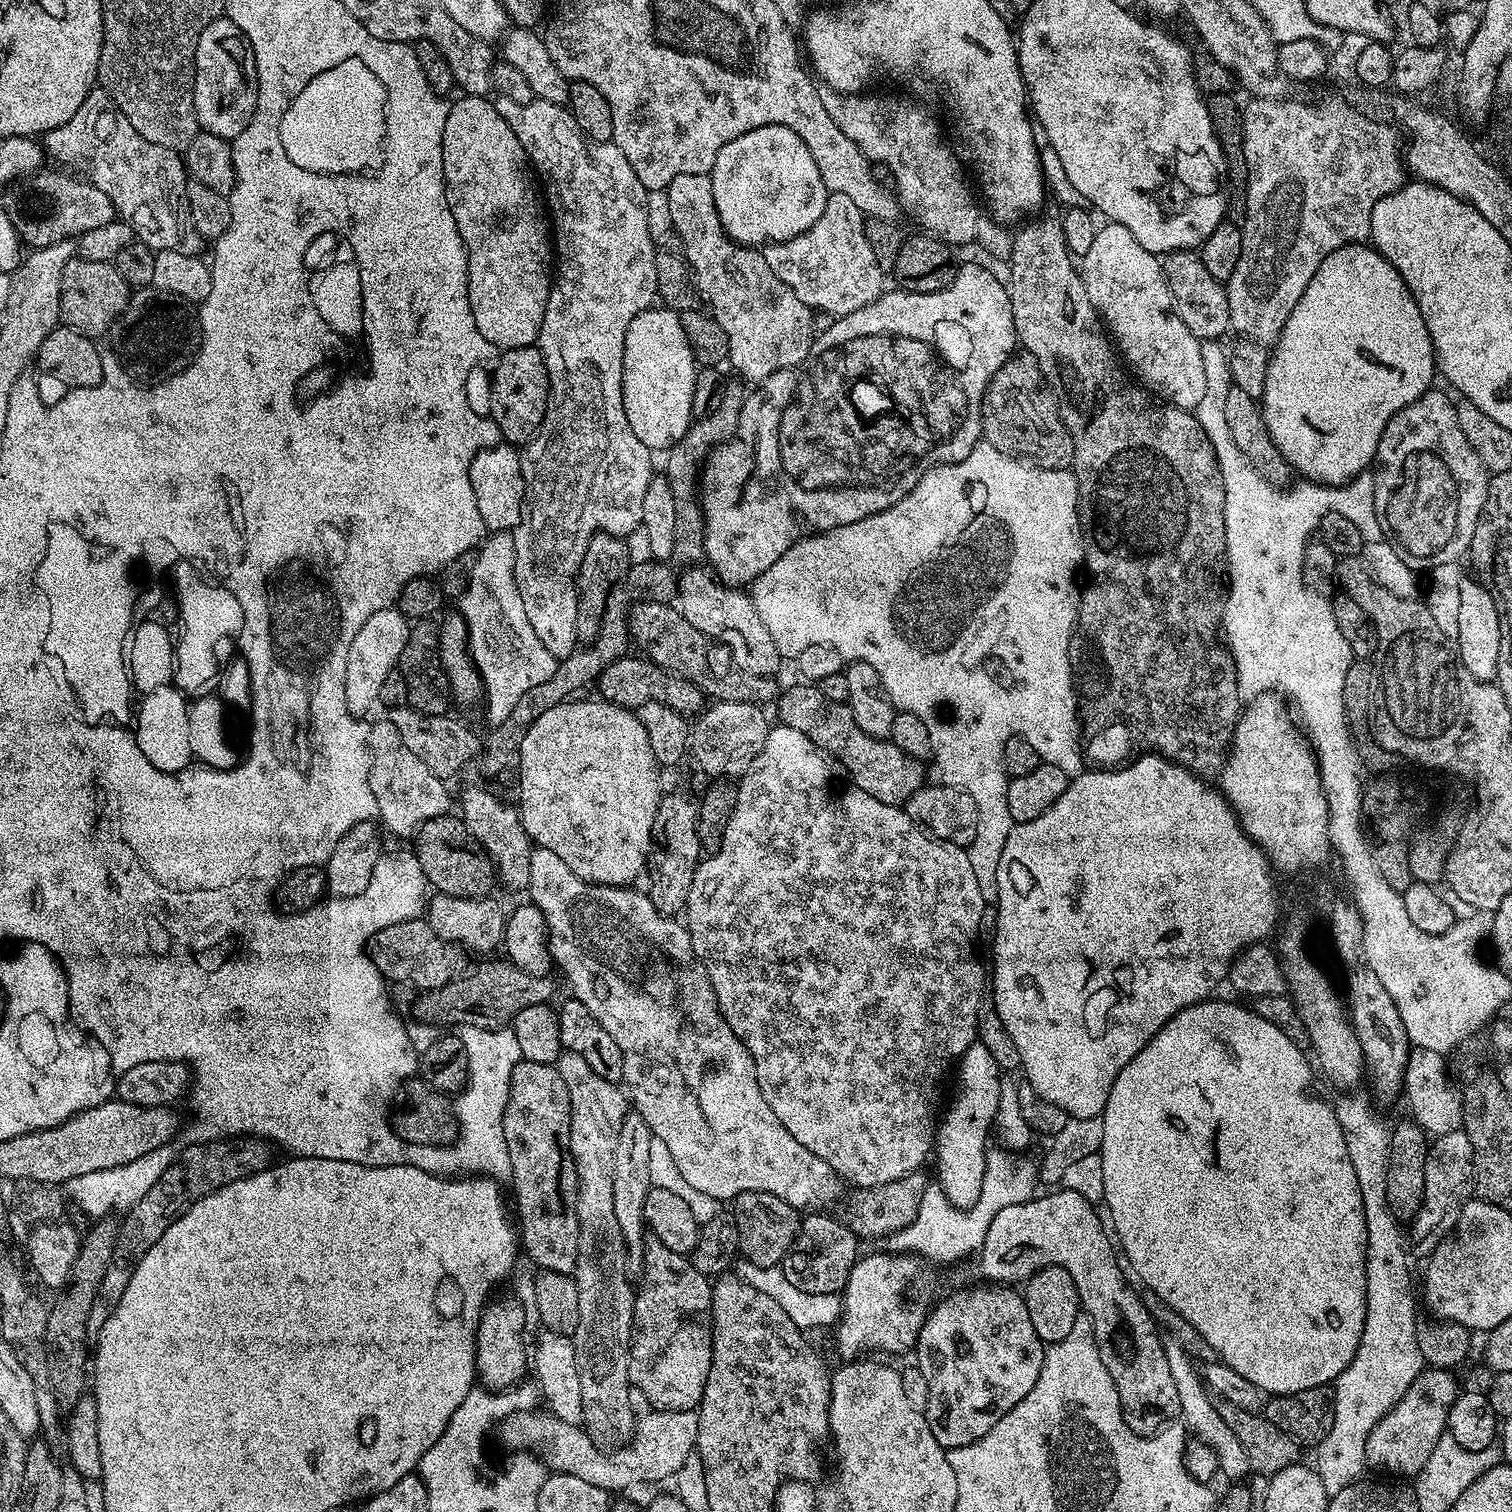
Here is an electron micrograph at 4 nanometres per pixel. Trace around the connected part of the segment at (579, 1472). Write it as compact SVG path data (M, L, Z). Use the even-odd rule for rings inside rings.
M541 1410L515 1412L499 1421L498 1432L512 1450L531 1450L553 1473L565 1472L583 1478L590 1486L604 1488L610 1494L620 1494L623 1488L635 1484L652 1484L655 1480L671 1481L682 1462L694 1455L698 1438L696 1412L662 1412L653 1410L636 1421L636 1433L627 1446L615 1449L614 1455L594 1446L583 1427L567 1424L555 1414ZM616 1456L616 1460L614 1457Z

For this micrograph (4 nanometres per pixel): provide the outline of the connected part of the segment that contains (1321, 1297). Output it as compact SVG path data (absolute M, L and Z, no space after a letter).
M1216 999L1201 1000L1200 1003L1174 1014L1174 1018L1170 1018L1170 1022L1166 1022L1166 1026L1162 1026L1162 1030L1158 1030L1158 1034L1154 1034L1154 1038L1150 1038L1150 1042L1146 1042L1146 1046L1142 1046L1142 1050L1138 1050L1138 1054L1134 1058L1130 1058L1130 1062L1126 1062L1122 1074L1118 1074L1118 1078L1114 1078L1114 1086L1110 1086L1110 1098L1106 1098L1104 1115L1101 1119L1102 1142L1099 1154L1105 1183L1103 1203L1108 1204L1108 1216L1112 1219L1113 1226L1116 1227L1117 1237L1115 1236L1115 1239L1118 1241L1119 1251L1126 1264L1126 1259L1128 1259L1127 1267L1129 1269L1132 1267L1136 1271L1137 1278L1144 1283L1143 1287L1153 1291L1165 1308L1178 1313L1187 1322L1190 1322L1190 1326L1194 1326L1194 1329L1198 1330L1198 1334L1202 1334L1202 1337L1206 1338L1206 1342L1210 1342L1210 1345L1214 1346L1214 1350L1219 1356L1219 1363L1238 1370L1238 1374L1242 1374L1242 1378L1246 1378L1246 1382L1250 1382L1255 1388L1259 1388L1261 1393L1267 1394L1269 1397L1289 1396L1298 1390L1310 1390L1314 1386L1323 1384L1331 1385L1342 1374L1342 1370L1346 1370L1346 1366L1350 1366L1360 1345L1362 1330L1366 1322L1366 1266L1364 1265L1366 1262L1366 1214L1362 1206L1362 1190L1358 1190L1358 1174L1354 1174L1350 1154L1346 1154L1346 1138L1342 1134L1342 1126L1338 1126L1335 1107L1329 1101L1327 1104L1322 1097L1312 1093L1313 1065L1310 1063L1305 1049L1290 1042L1290 1038L1286 1038L1286 1034L1282 1034L1282 1030L1278 1030L1278 1026L1274 1026L1274 1022L1266 1022L1266 1018L1262 1018L1252 1011L1251 1007L1244 1005L1243 1008L1240 1004L1231 1004L1228 1000Z

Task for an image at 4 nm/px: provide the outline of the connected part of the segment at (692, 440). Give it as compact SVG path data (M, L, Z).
M729 379L726 382L725 397L722 398L721 405L718 406L714 414L695 419L683 438L667 451L666 457L668 456L668 458L664 475L670 484L670 490L673 491L675 557L682 558L683 563L698 564L704 560L705 526L703 509L700 505L698 475L702 463L712 454L713 450L735 437L742 406L747 400L747 393L747 387L742 380Z

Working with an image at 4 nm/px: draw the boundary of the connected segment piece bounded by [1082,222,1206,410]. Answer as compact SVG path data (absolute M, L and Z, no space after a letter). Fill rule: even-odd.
M1111 222L1105 225L1097 227L1094 243L1082 257L1086 294L1090 294L1090 302L1094 302L1131 375L1161 401L1174 408L1195 410L1206 394L1201 341L1178 318L1157 253L1146 250L1126 226Z

